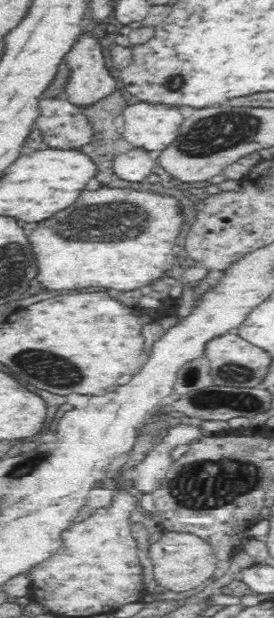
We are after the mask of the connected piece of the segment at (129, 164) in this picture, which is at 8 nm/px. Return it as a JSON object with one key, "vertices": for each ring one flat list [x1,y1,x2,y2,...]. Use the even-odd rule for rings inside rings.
{"vertices":[[134,148,114,156,114,172,128,182,140,182,158,166,158,155,144,148]]}

